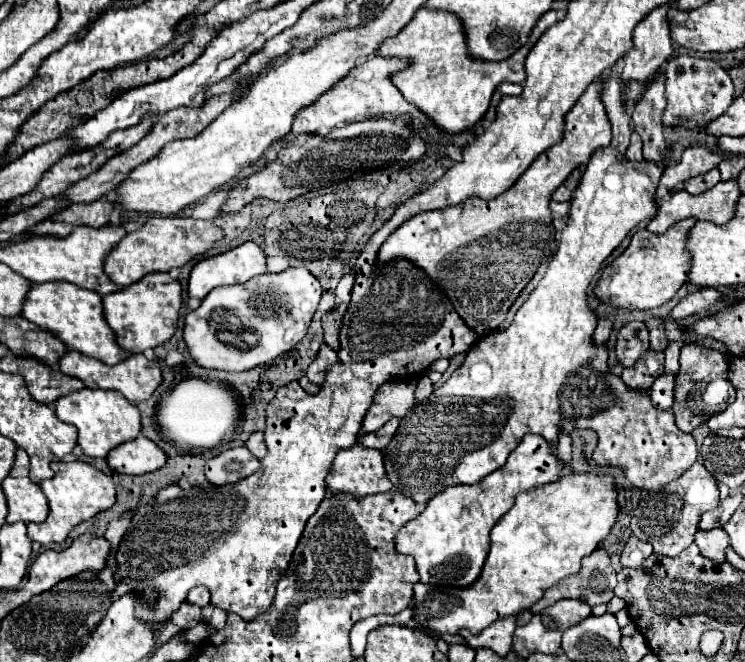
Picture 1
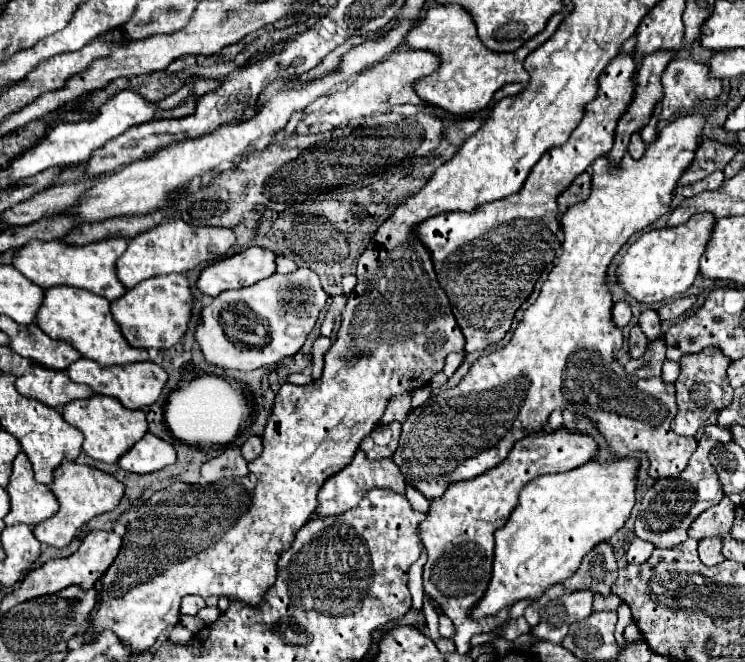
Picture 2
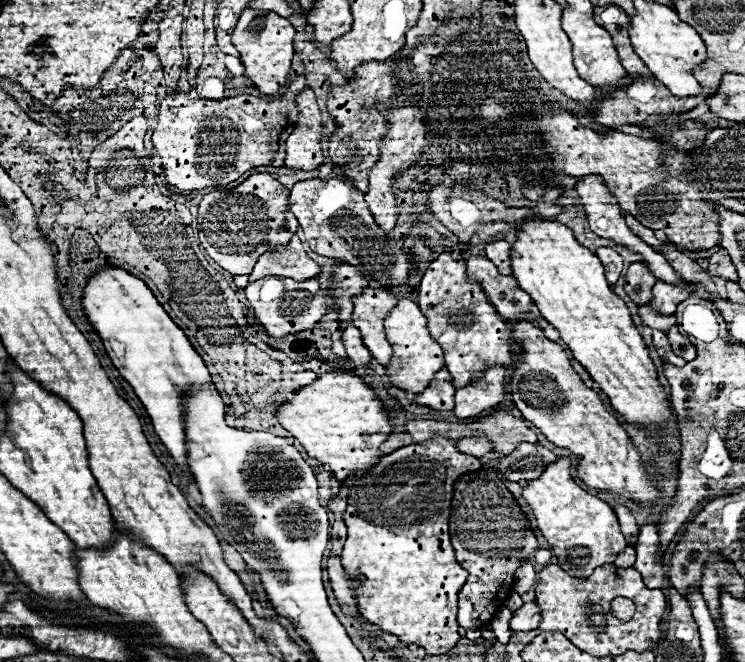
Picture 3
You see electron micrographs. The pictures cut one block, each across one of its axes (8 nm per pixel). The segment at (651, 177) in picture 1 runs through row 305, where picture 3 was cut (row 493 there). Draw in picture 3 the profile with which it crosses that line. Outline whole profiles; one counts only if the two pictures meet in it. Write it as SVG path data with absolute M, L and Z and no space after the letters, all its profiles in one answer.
M560 458L556 464L550 464L540 478L526 482L522 496L532 506L538 528L552 546L558 564L566 572L584 566L592 566L594 570L602 564L614 562L616 556L626 550L628 542L620 532L620 524L614 510L606 502L584 492L572 480L570 466L570 458Z

